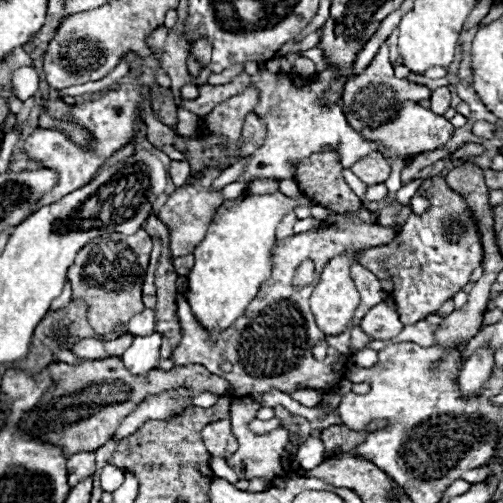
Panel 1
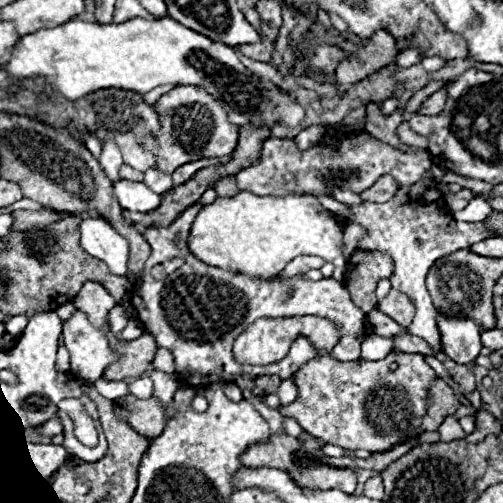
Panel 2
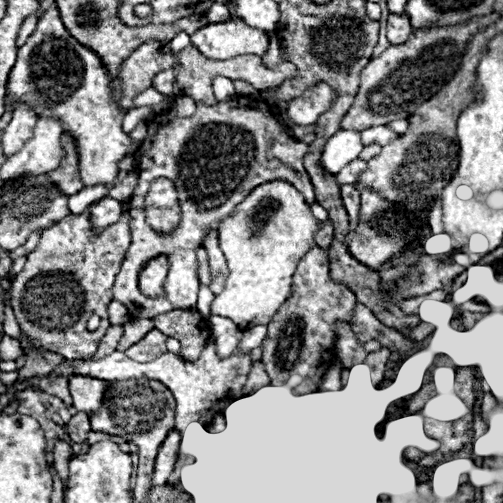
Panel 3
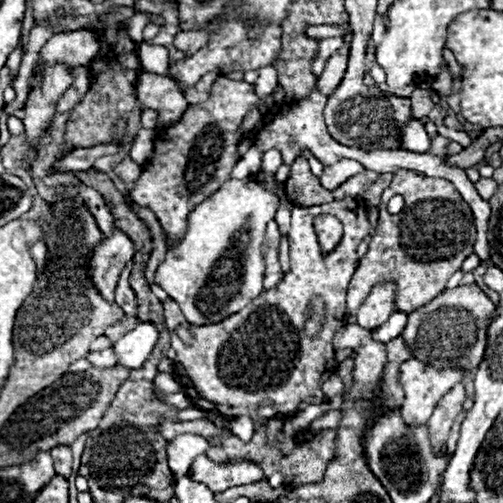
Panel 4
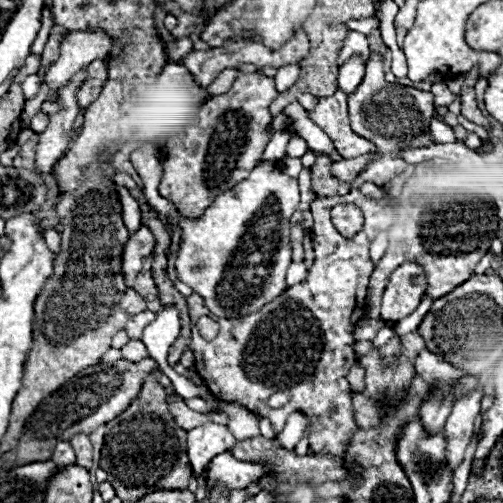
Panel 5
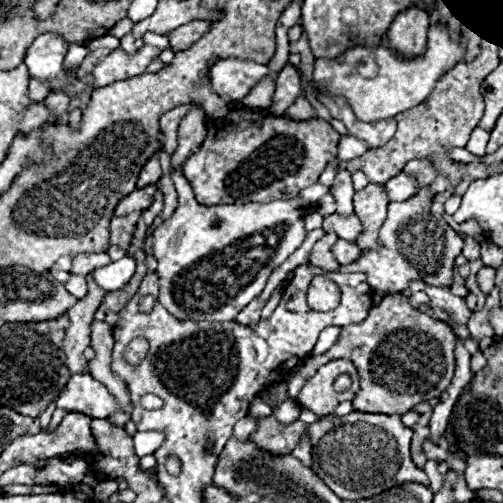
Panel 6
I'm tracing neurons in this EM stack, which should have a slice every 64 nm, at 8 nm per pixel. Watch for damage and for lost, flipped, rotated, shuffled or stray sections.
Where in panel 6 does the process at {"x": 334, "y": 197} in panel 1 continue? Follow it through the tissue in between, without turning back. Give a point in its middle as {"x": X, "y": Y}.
{"x": 322, "y": 256}

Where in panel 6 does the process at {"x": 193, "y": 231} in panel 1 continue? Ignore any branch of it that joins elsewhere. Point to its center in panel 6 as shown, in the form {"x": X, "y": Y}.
{"x": 249, "y": 156}

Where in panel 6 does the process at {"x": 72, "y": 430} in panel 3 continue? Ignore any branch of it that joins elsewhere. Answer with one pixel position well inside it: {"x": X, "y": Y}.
{"x": 472, "y": 251}

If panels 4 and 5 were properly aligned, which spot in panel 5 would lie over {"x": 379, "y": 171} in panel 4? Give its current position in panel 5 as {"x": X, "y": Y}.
{"x": 400, "y": 165}

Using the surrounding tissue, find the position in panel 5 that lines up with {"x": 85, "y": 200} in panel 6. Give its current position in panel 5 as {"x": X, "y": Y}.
{"x": 98, "y": 278}

